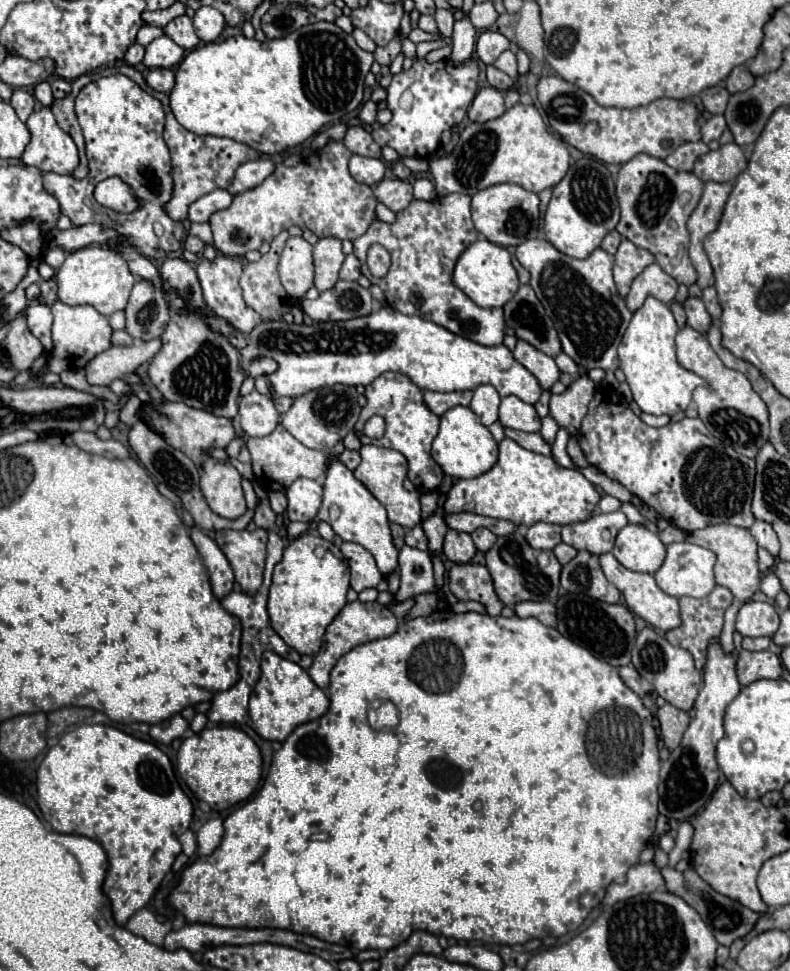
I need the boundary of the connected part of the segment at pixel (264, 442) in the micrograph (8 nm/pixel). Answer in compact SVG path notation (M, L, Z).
M278 424L276 430L264 438L248 438L246 446L252 454L254 478L268 492L286 492L296 478L304 476L310 480L322 480L326 474L326 454L298 442L282 424Z

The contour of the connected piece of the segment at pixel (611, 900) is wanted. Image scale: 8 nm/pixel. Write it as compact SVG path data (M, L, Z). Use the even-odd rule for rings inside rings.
M652 862L636 864L626 872L626 882L624 884L612 882L608 886L602 904L612 906L620 900L628 900L628 898L638 896L638 894L648 894L648 892L660 890L660 888L664 888L664 880L660 876L660 870Z

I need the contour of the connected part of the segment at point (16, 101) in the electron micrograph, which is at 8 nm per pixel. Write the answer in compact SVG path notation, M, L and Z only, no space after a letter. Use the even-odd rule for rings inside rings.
M14 90L12 98L10 98L10 106L16 110L18 118L22 122L28 120L28 116L34 112L36 108L36 98L32 94L28 94L26 90Z

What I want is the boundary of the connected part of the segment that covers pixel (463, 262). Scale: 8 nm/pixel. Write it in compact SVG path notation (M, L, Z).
M486 238L476 240L464 254L460 256L456 268L454 268L454 284L478 306L482 308L494 308L504 306L518 290L518 274L512 266L512 256L506 248L492 244Z

